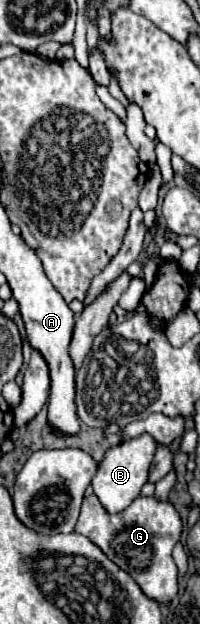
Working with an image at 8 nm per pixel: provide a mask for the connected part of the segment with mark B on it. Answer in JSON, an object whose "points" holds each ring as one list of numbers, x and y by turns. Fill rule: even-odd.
{"points":[[142,433,140,437,128,439,128,441,118,441,116,445,108,447,104,453,104,459,98,465,98,471,92,479,92,489,96,497,102,501,102,505,108,509,108,513,120,513,134,501,134,497,140,495,142,485,148,481,148,469,150,461,154,459,156,453,156,441,152,435]]}

